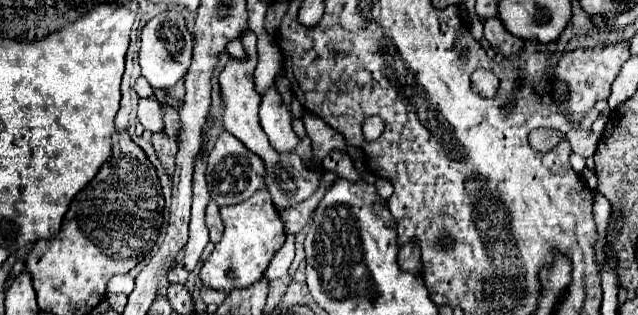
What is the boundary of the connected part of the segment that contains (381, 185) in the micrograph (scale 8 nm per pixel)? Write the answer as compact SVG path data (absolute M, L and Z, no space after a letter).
M377 178L375 181L375 187L378 191L378 195L382 201L386 201L394 192L393 185L386 179Z

